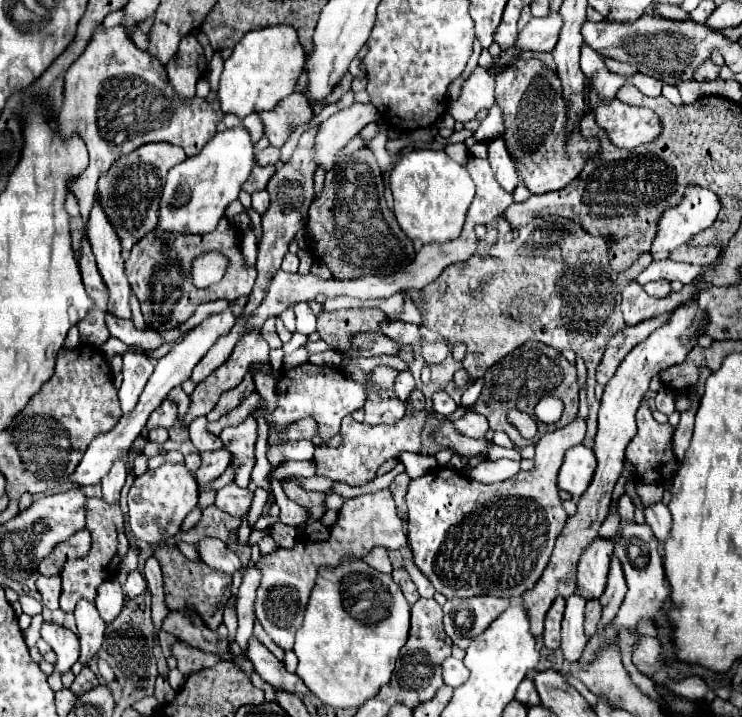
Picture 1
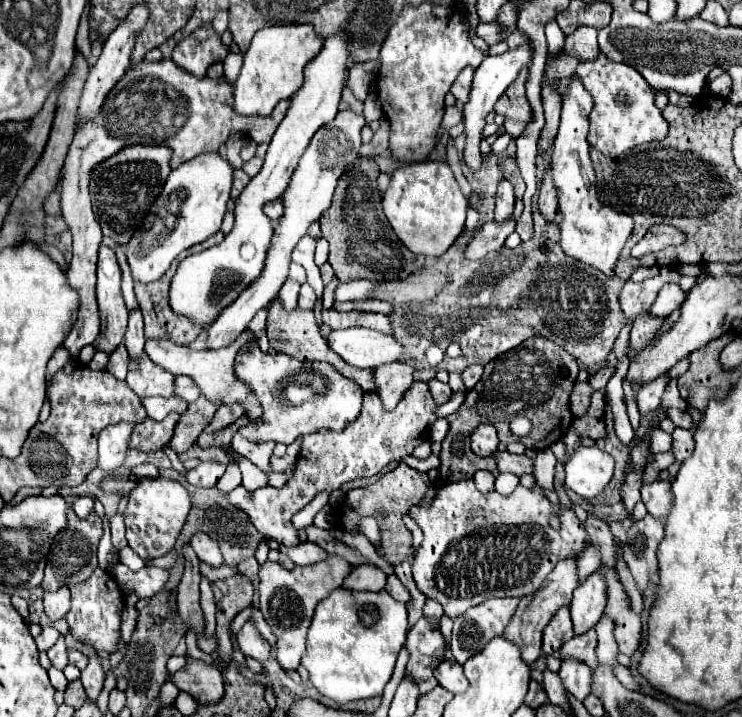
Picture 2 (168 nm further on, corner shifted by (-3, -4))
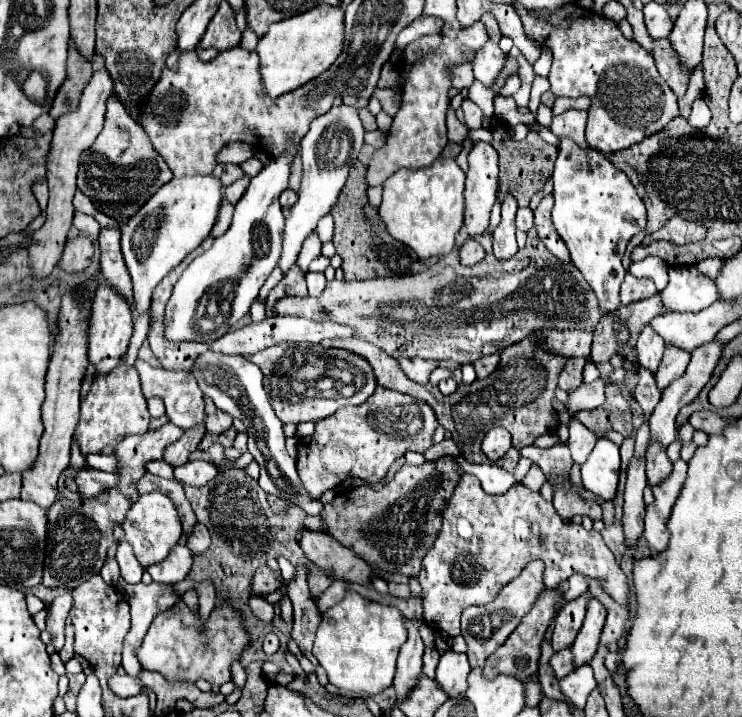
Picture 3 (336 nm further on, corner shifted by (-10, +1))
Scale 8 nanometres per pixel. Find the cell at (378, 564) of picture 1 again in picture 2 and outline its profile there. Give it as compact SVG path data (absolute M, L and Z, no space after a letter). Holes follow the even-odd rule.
M359 565L345 577L341 587L349 591L381 591L385 587L385 579L387 575L381 569L373 565Z

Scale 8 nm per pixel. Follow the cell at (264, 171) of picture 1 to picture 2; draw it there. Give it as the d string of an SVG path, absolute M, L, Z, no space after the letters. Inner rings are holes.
M235 169L233 171L233 187L231 187L231 197L239 197L239 193L245 189L245 185L249 183L249 175L245 175L241 169Z

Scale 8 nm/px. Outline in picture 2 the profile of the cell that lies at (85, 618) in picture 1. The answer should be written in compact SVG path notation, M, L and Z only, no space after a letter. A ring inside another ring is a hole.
M93 655L93 657L89 657L87 669L81 673L81 683L85 687L85 693L87 693L89 701L97 701L97 697L103 689L103 681L105 681L105 673L101 669L99 657Z

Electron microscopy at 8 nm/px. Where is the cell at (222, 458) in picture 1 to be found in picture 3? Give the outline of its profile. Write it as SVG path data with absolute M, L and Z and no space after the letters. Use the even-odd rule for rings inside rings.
M194 460L194 462L186 462L182 466L174 468L174 478L178 482L184 484L192 484L192 486L204 486L210 480L214 480L218 476L218 468L210 462L202 462L202 460Z

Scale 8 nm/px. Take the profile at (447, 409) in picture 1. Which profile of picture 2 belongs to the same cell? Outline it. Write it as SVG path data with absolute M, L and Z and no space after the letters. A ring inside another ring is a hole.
M431 379L431 381L429 381L429 389L431 389L431 395L433 395L433 399L435 399L437 405L447 403L449 397L451 397L451 387L449 387L447 383L437 381L437 379Z

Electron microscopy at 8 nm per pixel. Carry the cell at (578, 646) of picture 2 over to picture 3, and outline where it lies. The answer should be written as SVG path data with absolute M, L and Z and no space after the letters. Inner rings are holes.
M564 648L552 656L552 668L556 668L556 676L564 678L574 670L574 654L570 648Z

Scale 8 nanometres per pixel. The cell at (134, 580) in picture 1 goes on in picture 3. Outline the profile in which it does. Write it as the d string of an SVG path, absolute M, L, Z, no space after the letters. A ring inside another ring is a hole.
M178 544L172 548L172 554L168 554L168 558L148 566L148 574L158 584L176 584L186 578L190 566L192 566L192 552L188 550L188 546Z

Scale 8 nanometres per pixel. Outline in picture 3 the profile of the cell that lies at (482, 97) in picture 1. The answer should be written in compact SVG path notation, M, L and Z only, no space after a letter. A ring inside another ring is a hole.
M460 64L454 68L454 74L452 74L452 86L458 88L458 90L464 90L464 88L470 88L472 82L474 82L474 74L472 74L472 64Z

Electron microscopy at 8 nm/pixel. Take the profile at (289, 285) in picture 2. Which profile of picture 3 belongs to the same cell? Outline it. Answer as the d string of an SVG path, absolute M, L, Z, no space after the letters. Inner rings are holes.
M312 234L312 236L308 236L308 238L304 240L302 252L300 252L300 256L298 256L298 268L302 270L302 274L306 274L306 272L308 272L308 264L310 264L314 258L320 256L320 248L322 248L322 244L320 244L320 240L318 240L316 234Z

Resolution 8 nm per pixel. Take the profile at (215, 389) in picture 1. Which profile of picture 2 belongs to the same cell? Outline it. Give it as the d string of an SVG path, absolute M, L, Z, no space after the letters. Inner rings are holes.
M199 397L197 401L193 401L187 411L181 415L177 427L175 427L175 435L169 441L169 447L179 455L185 453L199 437L199 433L209 425L209 421L213 419L217 411L217 405L205 401L203 397Z

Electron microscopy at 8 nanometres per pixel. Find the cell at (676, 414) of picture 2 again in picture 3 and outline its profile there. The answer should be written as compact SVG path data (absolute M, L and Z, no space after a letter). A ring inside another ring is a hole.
M706 412L704 416L692 414L692 416L688 418L688 422L690 422L696 430L704 430L706 434L720 434L722 428L724 428L724 424L726 424L726 420L724 420L722 416L718 416L718 414L714 414L714 412Z

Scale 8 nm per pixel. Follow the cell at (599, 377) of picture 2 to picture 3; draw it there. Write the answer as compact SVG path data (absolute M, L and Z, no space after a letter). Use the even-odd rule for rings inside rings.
M598 378L592 384L582 384L578 390L570 392L566 408L570 410L570 414L574 414L576 410L592 410L598 408L604 402L604 386L606 382L602 382L602 378Z

